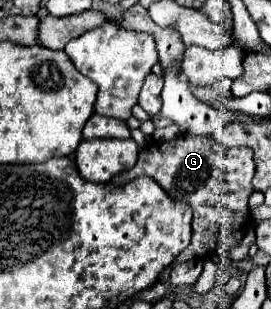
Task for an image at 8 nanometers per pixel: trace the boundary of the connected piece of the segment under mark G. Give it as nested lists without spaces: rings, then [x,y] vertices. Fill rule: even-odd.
[[[179,134],[169,142],[153,142],[139,152],[137,164],[113,178],[121,186],[139,176],[153,178],[171,198],[193,206],[193,238],[191,244],[177,256],[173,264],[207,256],[207,242],[217,236],[221,228],[239,230],[249,218],[247,200],[253,192],[251,180],[255,174],[253,152],[249,148],[227,148],[211,136]]]

